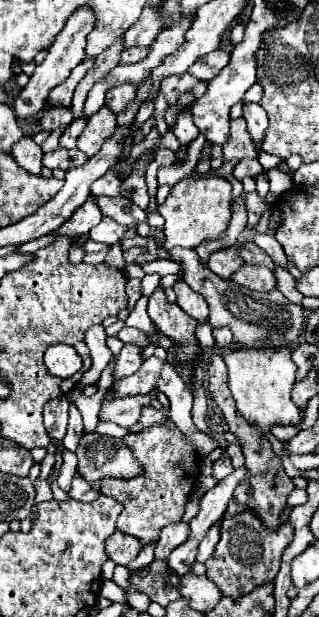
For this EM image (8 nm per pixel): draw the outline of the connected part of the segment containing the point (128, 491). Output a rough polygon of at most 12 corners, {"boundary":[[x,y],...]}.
{"boundary":[[169,418],[123,436],[145,474],[101,480],[145,546],[181,522],[197,448]]}

